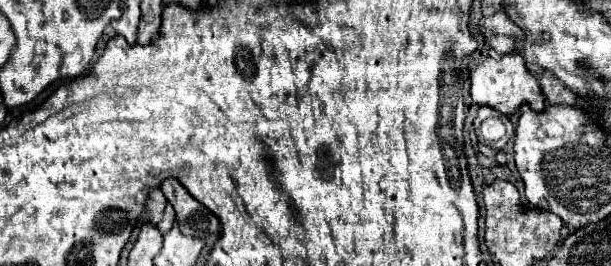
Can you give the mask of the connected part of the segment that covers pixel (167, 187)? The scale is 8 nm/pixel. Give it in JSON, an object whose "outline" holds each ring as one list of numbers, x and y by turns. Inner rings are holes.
{"outline":[[168,178,160,184,160,190,164,192,166,200,172,204,176,212,178,228,184,236,206,238,210,234,220,234,218,218,206,206,194,200,180,182,176,182,174,178]]}

